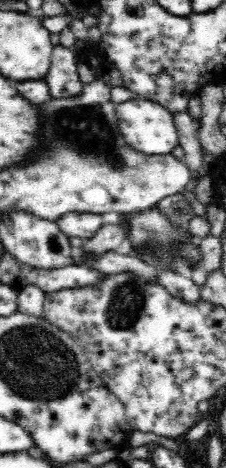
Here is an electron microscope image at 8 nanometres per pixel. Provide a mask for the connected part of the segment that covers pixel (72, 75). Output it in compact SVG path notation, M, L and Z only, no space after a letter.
M54 46L52 50L52 66L46 74L44 82L50 88L52 98L72 98L82 94L84 84L80 82L80 56L76 56L70 48Z

